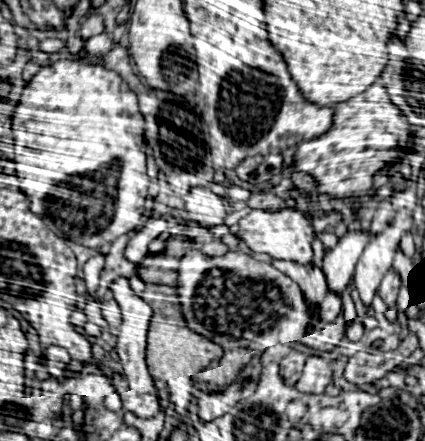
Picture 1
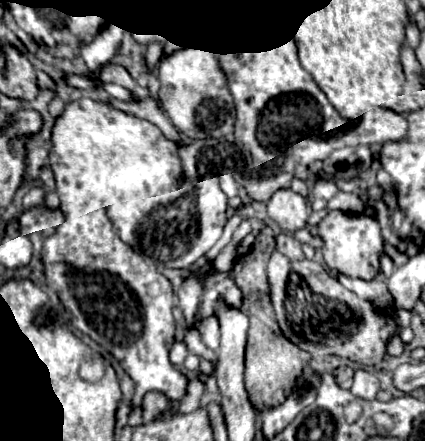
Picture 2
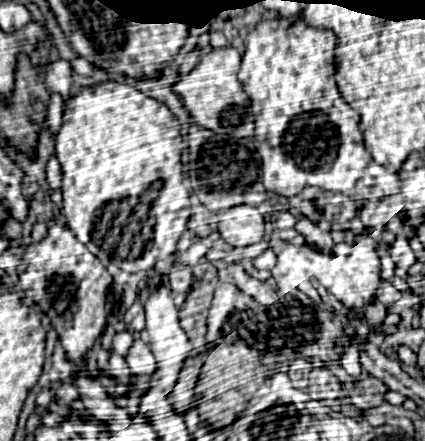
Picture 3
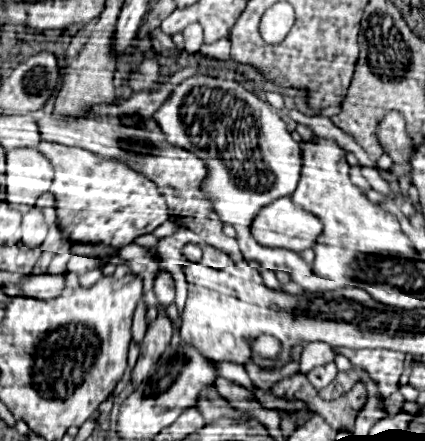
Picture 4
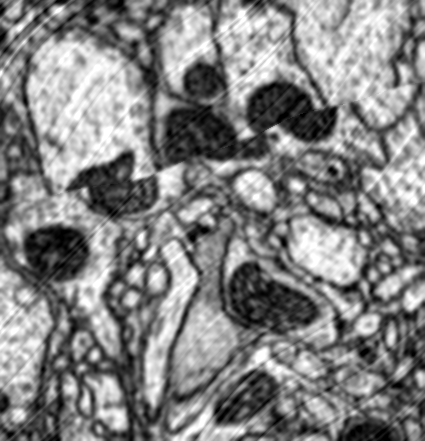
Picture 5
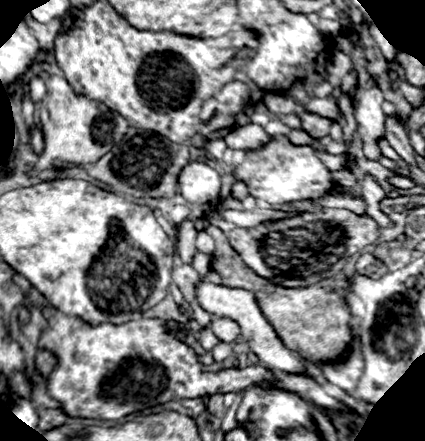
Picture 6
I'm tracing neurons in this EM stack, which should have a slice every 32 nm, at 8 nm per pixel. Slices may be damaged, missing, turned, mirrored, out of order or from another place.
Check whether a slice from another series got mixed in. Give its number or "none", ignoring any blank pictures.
4

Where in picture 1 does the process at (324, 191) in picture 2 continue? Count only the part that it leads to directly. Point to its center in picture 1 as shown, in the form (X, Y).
(238, 194)

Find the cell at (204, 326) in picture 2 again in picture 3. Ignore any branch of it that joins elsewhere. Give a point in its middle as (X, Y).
(142, 362)

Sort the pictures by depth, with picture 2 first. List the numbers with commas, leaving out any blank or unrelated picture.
2, 1, 5, 6, 3

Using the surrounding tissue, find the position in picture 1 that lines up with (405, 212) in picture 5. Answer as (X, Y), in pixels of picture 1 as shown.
(348, 166)

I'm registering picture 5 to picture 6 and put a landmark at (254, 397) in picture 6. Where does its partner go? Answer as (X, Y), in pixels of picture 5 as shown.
(109, 386)

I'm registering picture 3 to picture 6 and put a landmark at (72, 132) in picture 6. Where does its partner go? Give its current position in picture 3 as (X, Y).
(211, 92)

